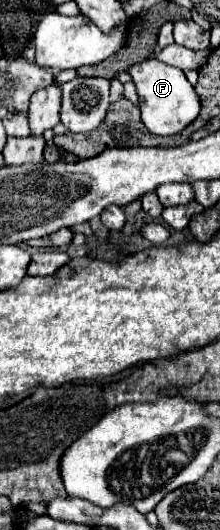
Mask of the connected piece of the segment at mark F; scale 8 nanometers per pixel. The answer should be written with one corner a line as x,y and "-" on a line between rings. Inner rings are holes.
147,59
139,65
133,65
129,73
141,99
141,119
153,135
179,135
187,125
191,125
197,119
201,111
201,101
181,69
171,67
159,59

